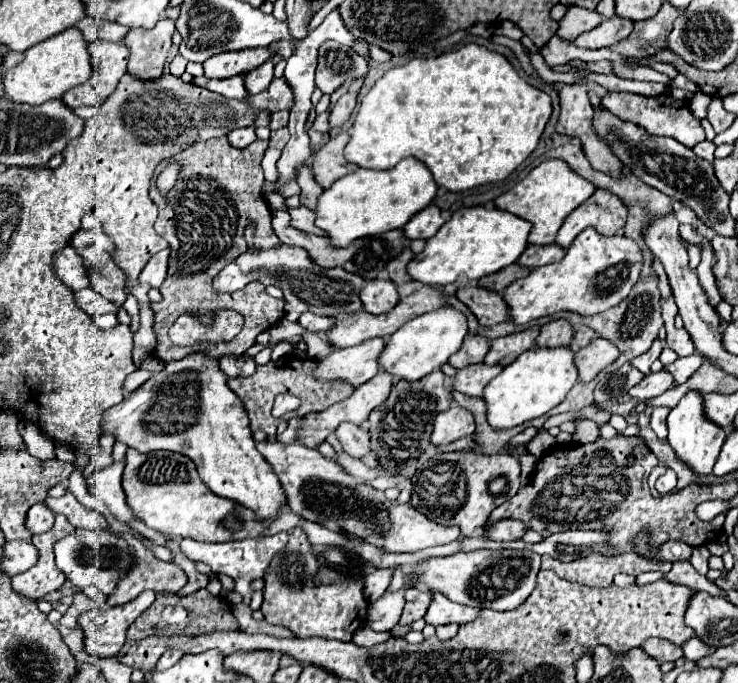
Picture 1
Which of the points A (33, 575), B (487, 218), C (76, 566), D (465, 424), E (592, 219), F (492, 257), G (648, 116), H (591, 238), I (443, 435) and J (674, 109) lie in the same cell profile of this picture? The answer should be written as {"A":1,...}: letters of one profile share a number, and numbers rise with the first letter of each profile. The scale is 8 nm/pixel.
{"A":1,"B":2,"C":3,"D":4,"E":5,"F":2,"G":6,"H":7,"I":4,"J":6}

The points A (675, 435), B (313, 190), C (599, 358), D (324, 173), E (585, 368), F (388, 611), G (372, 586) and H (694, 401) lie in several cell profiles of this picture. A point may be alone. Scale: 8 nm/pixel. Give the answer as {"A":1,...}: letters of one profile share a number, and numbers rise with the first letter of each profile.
{"A":1,"B":2,"C":3,"D":4,"E":3,"F":5,"G":6,"H":1}

